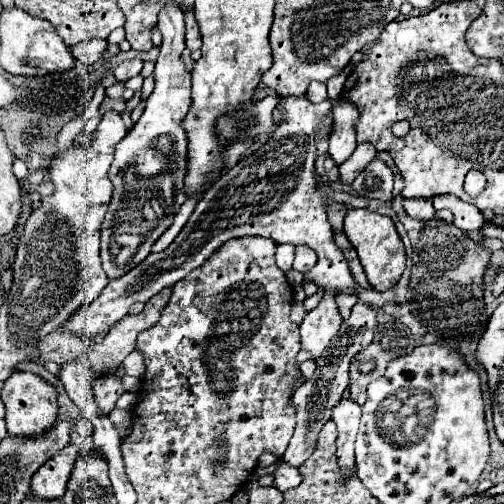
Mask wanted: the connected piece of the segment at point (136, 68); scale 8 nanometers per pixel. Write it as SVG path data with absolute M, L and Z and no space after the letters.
M127 60L127 62L123 62L123 64L119 64L115 68L115 78L119 82L125 82L125 80L137 76L141 72L141 68L143 68L143 62L141 60Z

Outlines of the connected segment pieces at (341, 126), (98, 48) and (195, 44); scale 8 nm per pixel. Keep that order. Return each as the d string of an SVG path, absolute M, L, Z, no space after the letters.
M335 100L333 102L333 134L329 138L329 154L335 164L343 164L355 150L355 124L359 120L359 110L349 100Z
M95 38L95 40L81 42L81 44L73 46L71 48L71 54L79 62L83 62L83 64L93 64L93 62L97 62L105 54L105 50L107 50L107 40L97 40Z
M185 12L185 24L187 24L187 30L185 30L187 48L189 48L189 50L197 50L197 48L201 46L201 32L199 32L197 20L193 18L191 12Z

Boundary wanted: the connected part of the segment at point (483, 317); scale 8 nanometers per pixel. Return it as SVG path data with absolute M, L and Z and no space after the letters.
M405 212L397 214L403 226L407 228L407 234L411 238L413 246L413 272L407 284L407 302L411 306L411 314L415 320L419 320L429 334L435 334L439 344L445 344L449 348L455 348L461 352L465 362L469 366L475 366L475 348L487 328L489 316L483 302L483 274L487 270L491 252L483 250L479 246L479 240L471 240L471 236L453 224L445 224L439 218L431 220L413 220Z

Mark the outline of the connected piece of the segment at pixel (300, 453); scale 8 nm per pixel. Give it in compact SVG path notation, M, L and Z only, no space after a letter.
M357 302L351 310L351 316L347 320L343 320L343 324L341 324L337 336L331 340L329 348L325 348L323 358L317 360L317 370L315 370L313 378L307 380L293 394L297 428L287 446L287 452L283 454L283 460L289 462L291 466L299 466L299 462L305 462L309 458L309 452L313 452L313 446L319 438L321 426L331 418L331 408L337 404L337 400L341 398L341 394L345 392L345 388L349 384L349 366L351 366L355 354L359 354L365 346L369 346L375 332L377 332L377 312L371 306Z

